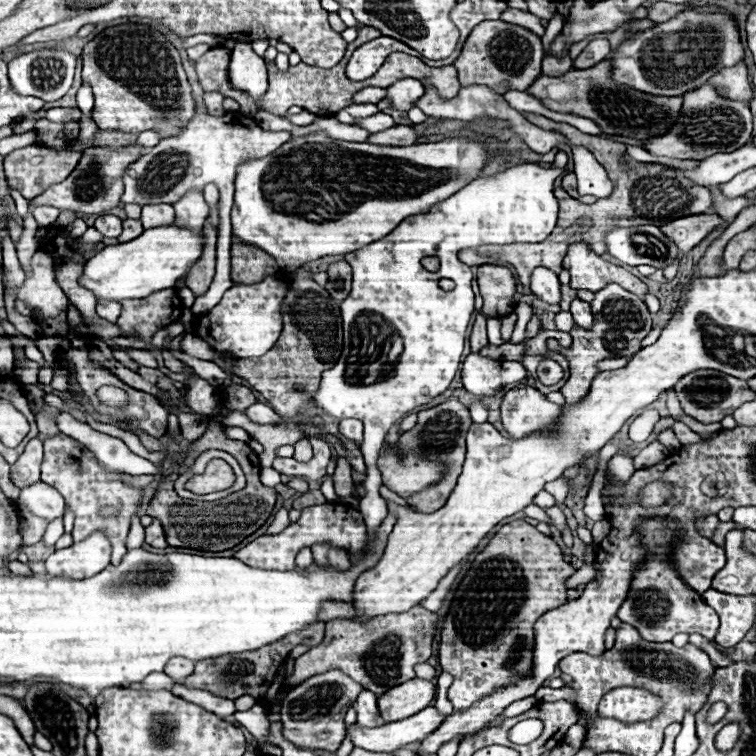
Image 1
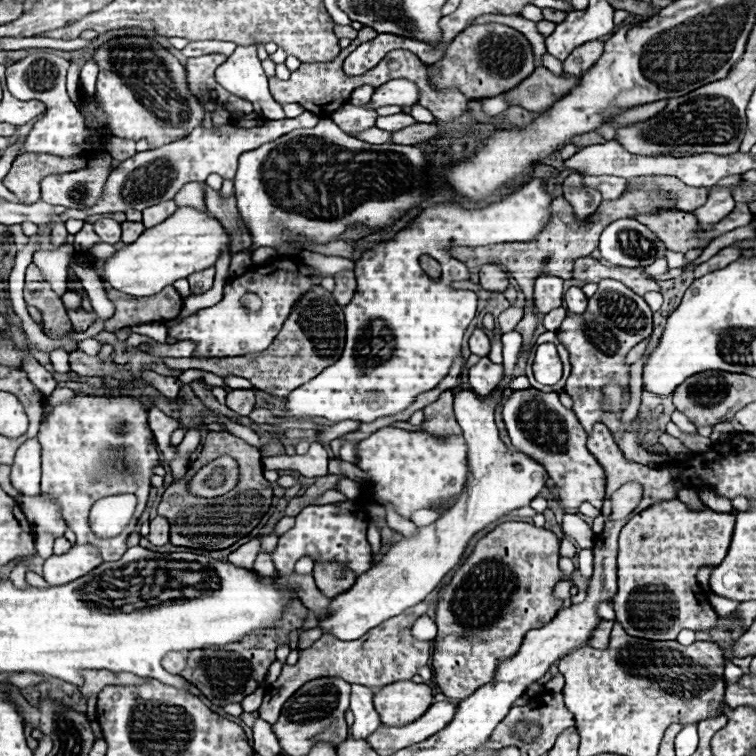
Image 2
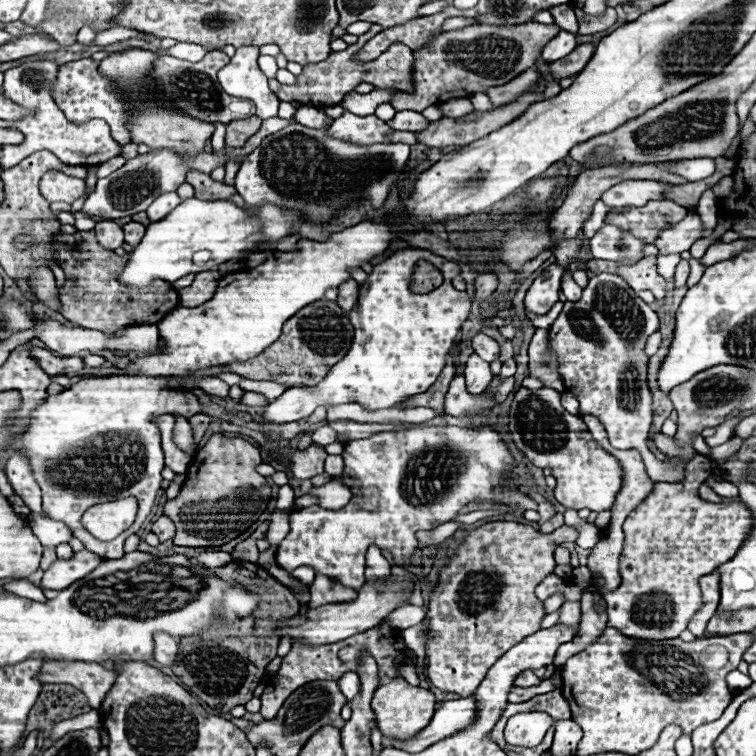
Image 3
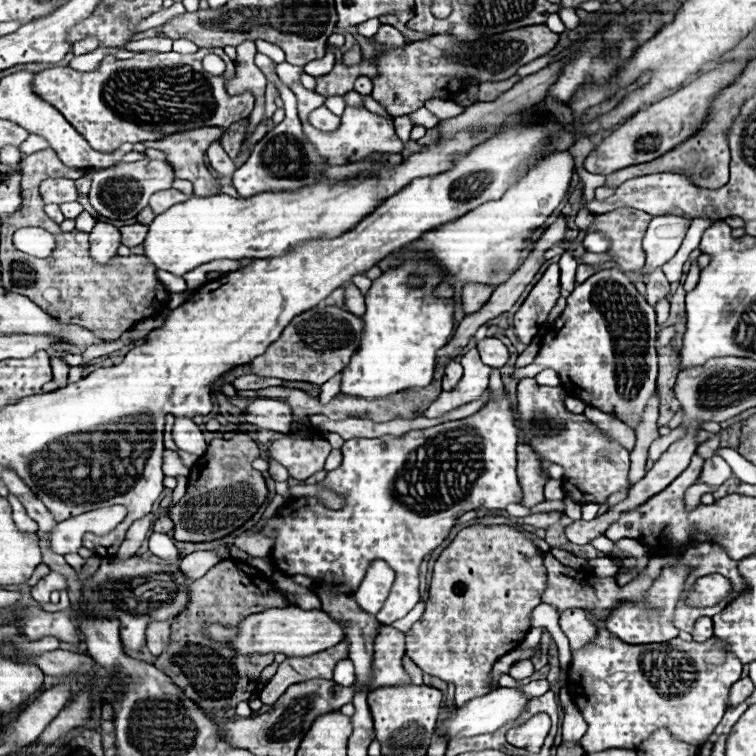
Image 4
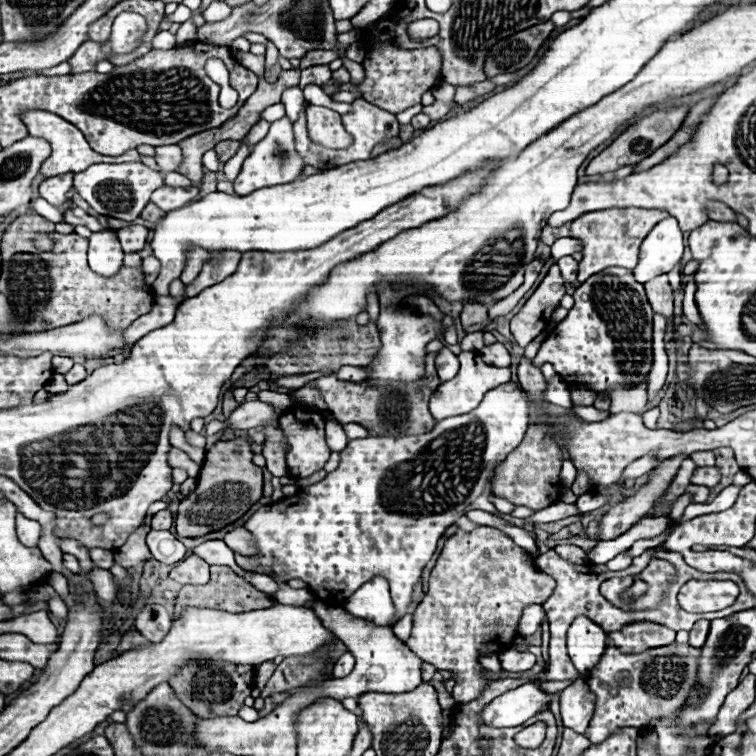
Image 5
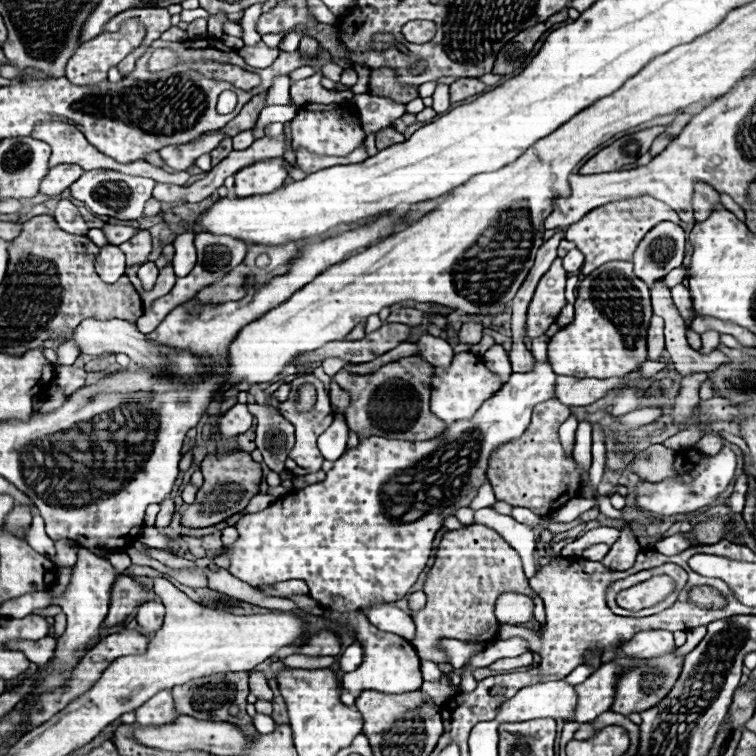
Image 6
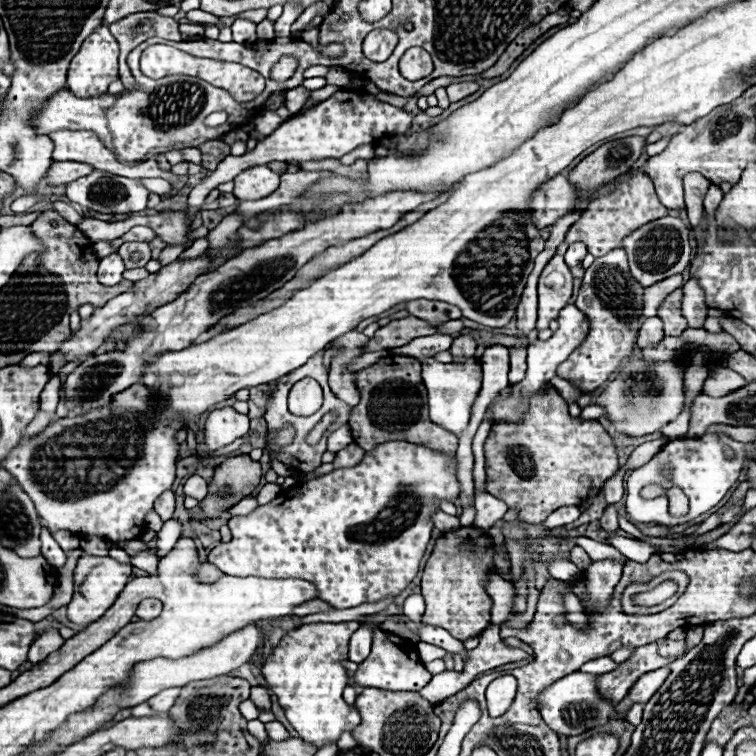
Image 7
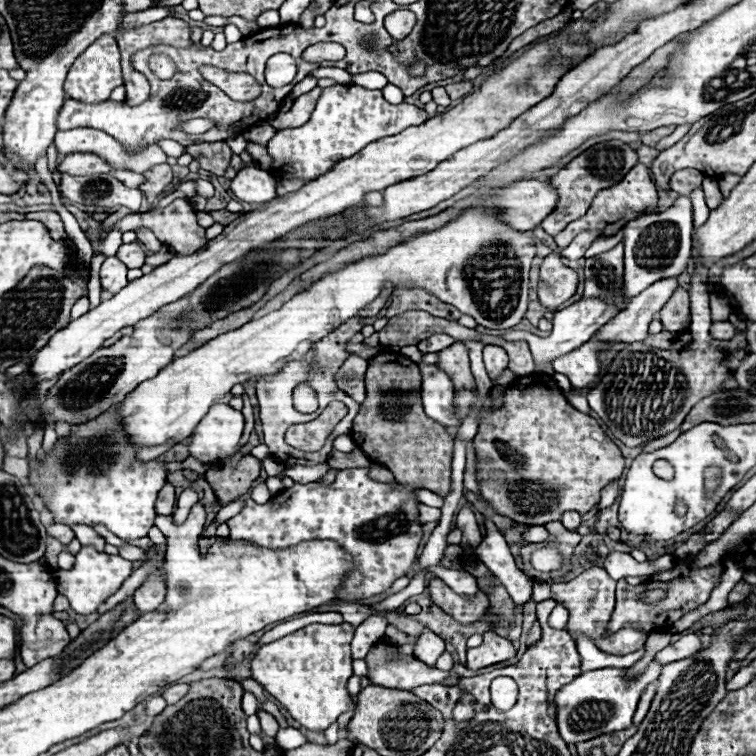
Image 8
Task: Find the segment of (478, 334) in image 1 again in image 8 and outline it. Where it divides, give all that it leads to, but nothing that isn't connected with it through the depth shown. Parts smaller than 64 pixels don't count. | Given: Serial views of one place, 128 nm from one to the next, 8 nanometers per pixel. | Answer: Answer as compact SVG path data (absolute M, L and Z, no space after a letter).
M494 344L484 346L484 366L486 366L490 378L496 378L502 370L506 370L506 364L508 364L508 356L506 356L504 348L494 346Z

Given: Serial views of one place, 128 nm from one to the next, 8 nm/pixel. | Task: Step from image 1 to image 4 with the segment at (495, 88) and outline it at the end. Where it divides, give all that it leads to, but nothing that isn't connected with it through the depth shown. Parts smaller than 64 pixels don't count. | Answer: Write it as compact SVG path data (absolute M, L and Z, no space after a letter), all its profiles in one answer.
M546 24L530 26L530 28L518 28L510 32L502 32L498 36L492 36L480 44L480 40L462 44L456 42L450 34L438 34L430 40L420 40L406 44L402 48L384 48L378 42L370 42L370 38L360 36L357 27L343 29L353 34L362 48L362 56L366 60L376 62L378 74L372 80L374 90L372 98L390 114L390 116L402 116L418 110L424 106L428 98L442 98L452 100L462 90L462 76L464 78L478 78L478 82L498 82L506 80L516 74L516 70L544 54L548 54L556 42L558 34L552 32Z

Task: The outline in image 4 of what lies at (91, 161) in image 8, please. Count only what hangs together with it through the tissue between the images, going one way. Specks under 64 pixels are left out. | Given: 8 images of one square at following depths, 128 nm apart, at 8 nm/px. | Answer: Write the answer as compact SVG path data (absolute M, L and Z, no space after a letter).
M48 178L40 184L40 194L46 204L64 204L78 198L74 180L70 178Z

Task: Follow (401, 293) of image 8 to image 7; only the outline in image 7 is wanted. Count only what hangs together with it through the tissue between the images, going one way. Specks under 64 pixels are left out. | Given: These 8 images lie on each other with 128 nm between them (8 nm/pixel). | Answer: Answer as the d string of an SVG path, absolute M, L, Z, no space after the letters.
M408 300L406 310L412 316L418 316L422 320L428 320L432 324L444 324L448 320L462 318L460 310L450 304L438 304L436 300Z

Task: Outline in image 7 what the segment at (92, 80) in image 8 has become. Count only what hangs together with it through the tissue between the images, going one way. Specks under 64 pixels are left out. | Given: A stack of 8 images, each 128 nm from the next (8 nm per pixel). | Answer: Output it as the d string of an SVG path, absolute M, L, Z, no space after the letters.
M108 26L98 28L70 62L68 90L82 98L104 94L110 82L118 80L118 52Z

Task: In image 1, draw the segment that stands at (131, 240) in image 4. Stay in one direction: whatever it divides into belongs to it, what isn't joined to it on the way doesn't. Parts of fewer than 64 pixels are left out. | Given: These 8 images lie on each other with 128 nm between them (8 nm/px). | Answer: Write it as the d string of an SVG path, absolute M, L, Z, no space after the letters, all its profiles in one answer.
M126 218L124 220L124 230L122 230L122 234L118 236L118 240L120 242L130 242L130 240L134 240L134 238L138 238L140 234L142 234L142 224L140 224L140 220L130 220L130 218Z

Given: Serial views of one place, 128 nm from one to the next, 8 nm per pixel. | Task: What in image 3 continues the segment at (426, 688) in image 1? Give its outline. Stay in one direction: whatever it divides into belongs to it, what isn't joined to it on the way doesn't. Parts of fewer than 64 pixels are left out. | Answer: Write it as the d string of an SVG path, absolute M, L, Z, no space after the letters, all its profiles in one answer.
M394 678L388 684L382 684L372 698L372 710L376 714L376 724L386 738L408 740L416 736L426 724L430 724L436 710L436 696L420 686L410 686L404 678Z

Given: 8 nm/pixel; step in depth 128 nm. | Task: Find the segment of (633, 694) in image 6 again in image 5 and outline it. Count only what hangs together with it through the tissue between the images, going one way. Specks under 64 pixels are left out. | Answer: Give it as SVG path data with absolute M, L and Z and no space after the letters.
M678 642L634 656L622 654L618 652L618 648L608 646L600 662L592 668L590 676L586 676L590 690L594 690L596 694L596 710L584 736L592 744L600 744L612 732L616 732L616 728L634 726L642 730L654 718L678 714L680 708L684 708L686 696L696 684L698 658L700 648Z

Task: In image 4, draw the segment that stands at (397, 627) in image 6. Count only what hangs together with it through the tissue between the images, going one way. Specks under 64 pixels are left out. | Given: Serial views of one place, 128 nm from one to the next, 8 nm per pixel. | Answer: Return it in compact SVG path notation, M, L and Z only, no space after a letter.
M374 560L370 564L360 588L352 594L352 598L358 602L358 606L364 612L368 612L370 616L376 616L390 594L392 582L394 582L392 568L382 560Z

